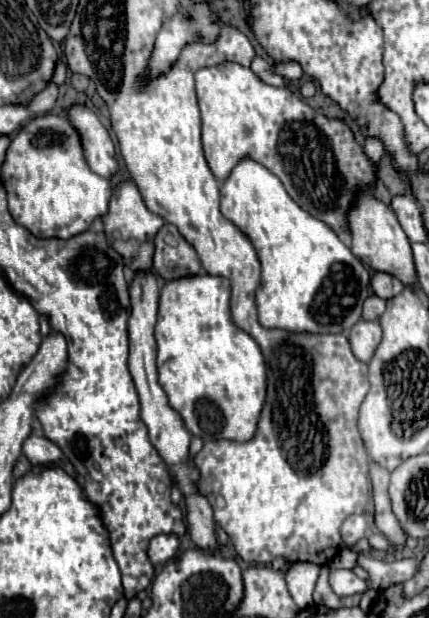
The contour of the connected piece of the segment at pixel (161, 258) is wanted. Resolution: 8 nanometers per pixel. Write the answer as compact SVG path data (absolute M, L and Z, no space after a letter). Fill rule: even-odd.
M166 223L160 233L156 235L156 253L154 253L154 269L164 281L180 279L180 277L192 277L200 273L200 259L194 251L194 247L180 237L176 227ZM166 235L172 235L176 239L176 247L170 247L164 239Z

